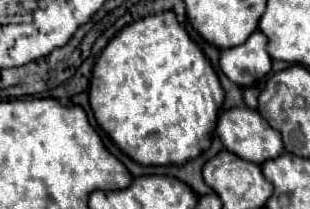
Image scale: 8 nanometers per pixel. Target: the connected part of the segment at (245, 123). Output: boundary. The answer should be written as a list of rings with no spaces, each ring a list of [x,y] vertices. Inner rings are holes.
[[[232,107],[232,109],[226,109],[220,113],[218,117],[218,125],[216,125],[216,133],[220,137],[220,141],[224,143],[224,147],[246,159],[246,161],[252,161],[252,163],[264,163],[266,159],[272,159],[272,157],[278,157],[282,151],[284,151],[284,145],[280,141],[280,133],[276,133],[276,129],[272,129],[268,125],[268,121],[264,121],[264,117],[260,117],[260,113],[256,109],[250,109],[250,107]]]

